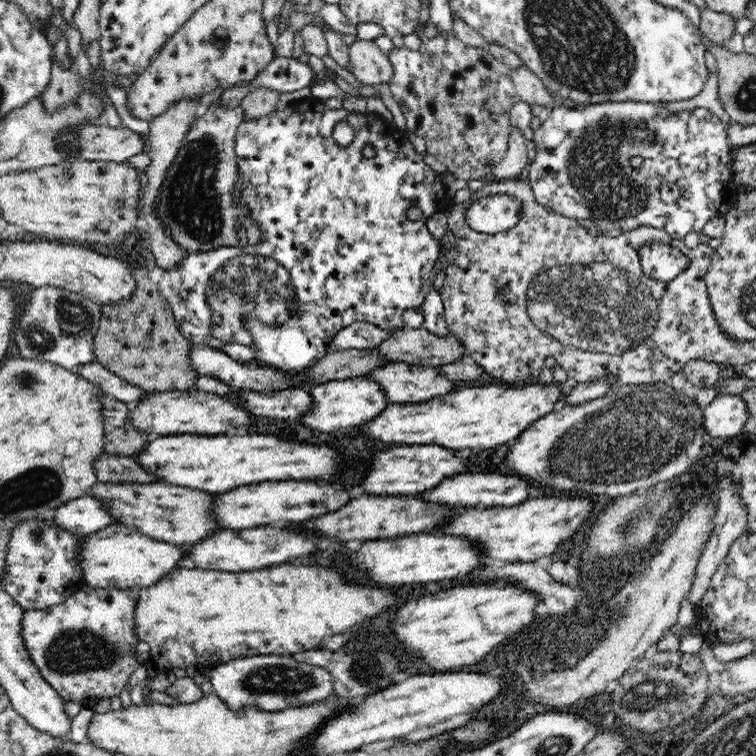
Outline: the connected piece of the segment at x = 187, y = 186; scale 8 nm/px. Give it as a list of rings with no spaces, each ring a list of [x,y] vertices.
[[[214,102],[207,108],[203,116],[198,117],[190,126],[182,140],[176,158],[168,166],[161,185],[159,202],[155,206],[155,216],[164,226],[166,235],[178,244],[185,253],[208,254],[221,247],[247,247],[262,244],[262,227],[252,218],[252,213],[238,193],[238,157],[235,153],[235,140],[238,127],[245,121],[243,108],[224,109],[216,107]]]

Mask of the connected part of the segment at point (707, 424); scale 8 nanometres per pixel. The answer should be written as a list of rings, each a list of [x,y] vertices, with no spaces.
[[[718,395],[702,410],[704,431],[712,438],[729,440],[740,435],[746,420],[748,409],[738,395]]]

